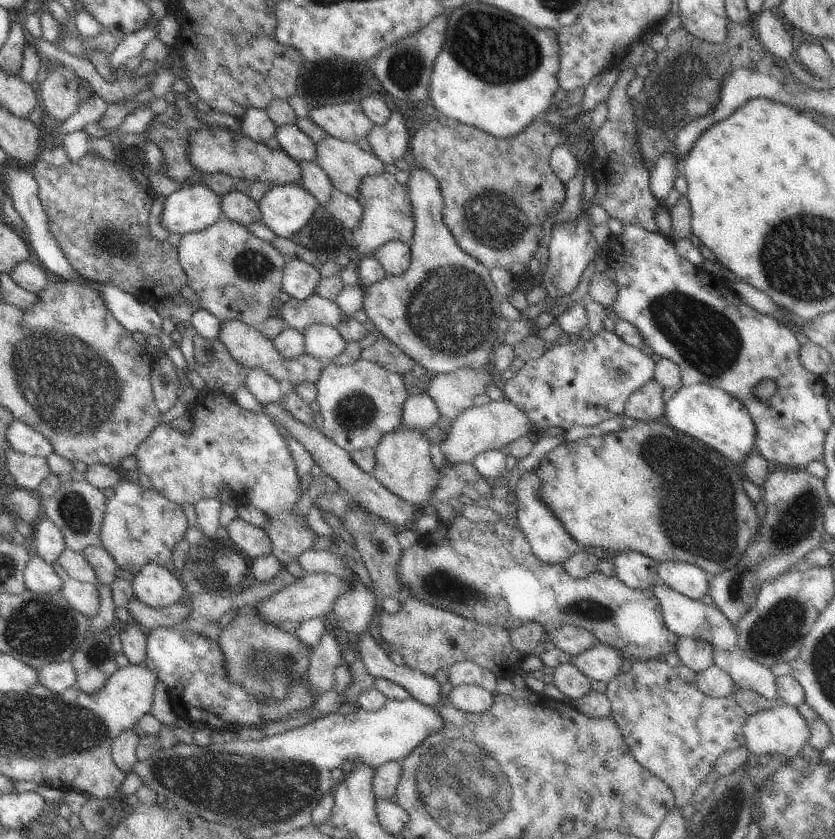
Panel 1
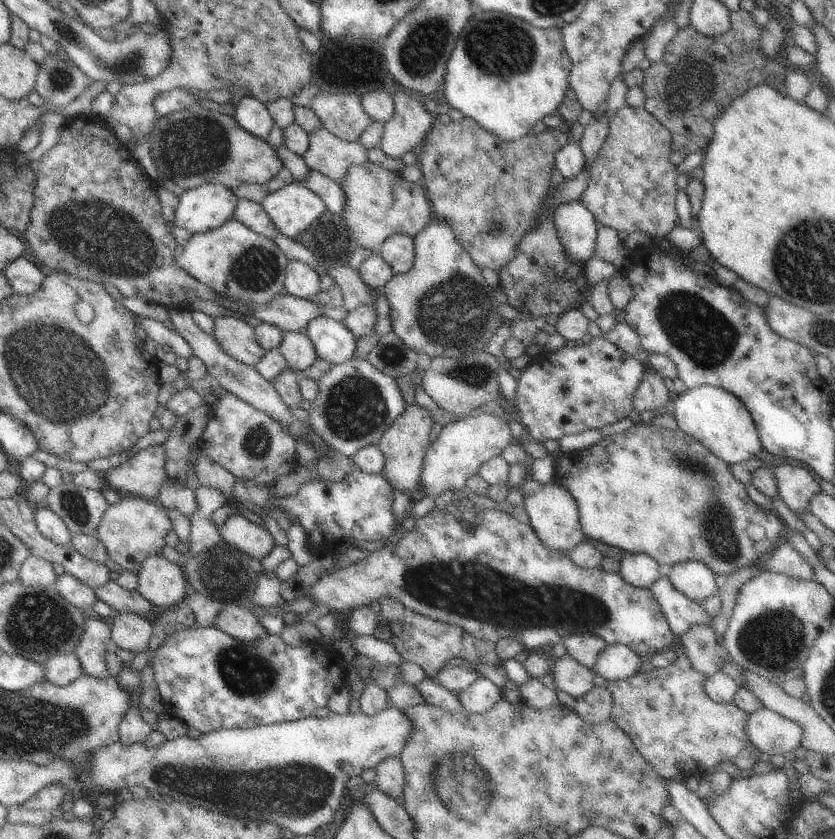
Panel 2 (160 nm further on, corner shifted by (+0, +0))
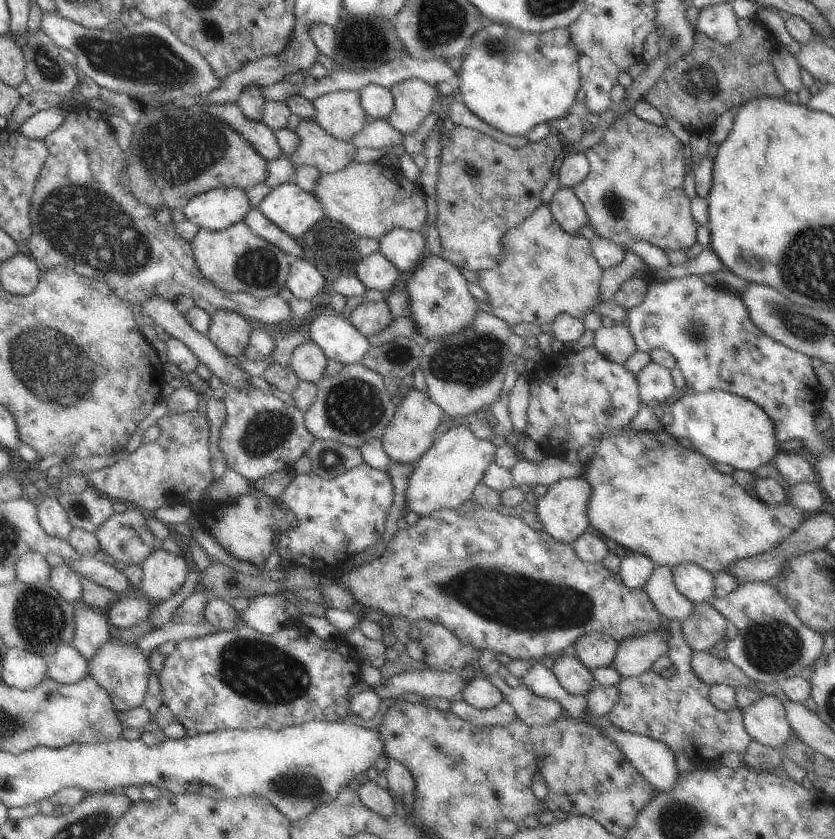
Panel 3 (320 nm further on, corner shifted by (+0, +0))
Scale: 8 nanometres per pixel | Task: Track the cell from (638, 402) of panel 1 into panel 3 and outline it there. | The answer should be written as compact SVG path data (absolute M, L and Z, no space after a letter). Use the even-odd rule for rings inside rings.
M652 361L637 375L637 384L641 404L652 409L671 403L678 392L671 372Z

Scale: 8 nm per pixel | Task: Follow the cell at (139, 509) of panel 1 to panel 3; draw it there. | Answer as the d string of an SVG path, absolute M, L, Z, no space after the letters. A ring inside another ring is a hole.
M132 506L126 512L115 513L94 533L100 549L127 566L142 565L155 551L154 535L142 509Z

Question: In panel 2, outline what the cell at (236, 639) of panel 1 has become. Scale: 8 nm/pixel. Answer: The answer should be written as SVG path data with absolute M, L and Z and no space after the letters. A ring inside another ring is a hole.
M224 604L215 620L215 627L237 640L254 642L267 635L258 617L247 605Z

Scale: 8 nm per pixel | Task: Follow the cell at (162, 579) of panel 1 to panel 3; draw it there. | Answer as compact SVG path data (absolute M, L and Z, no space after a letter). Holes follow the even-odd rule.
M156 550L141 565L142 579L139 590L151 603L164 603L183 589L188 562L180 554Z

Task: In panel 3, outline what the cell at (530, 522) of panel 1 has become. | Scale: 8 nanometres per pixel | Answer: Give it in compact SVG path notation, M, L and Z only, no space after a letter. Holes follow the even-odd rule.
M584 477L558 480L550 487L536 492L532 500L536 507L535 513L538 515L538 520L542 523L542 530L556 541L573 546L574 542L591 526L586 510L590 496L592 496L592 486Z

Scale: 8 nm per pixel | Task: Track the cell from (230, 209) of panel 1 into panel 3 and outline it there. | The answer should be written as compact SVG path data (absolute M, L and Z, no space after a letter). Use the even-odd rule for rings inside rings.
M252 207L252 210L244 216L243 222L256 236L278 246L286 254L293 255L297 259L303 259L303 250L300 248L300 244L296 242L296 239L272 223L257 207Z

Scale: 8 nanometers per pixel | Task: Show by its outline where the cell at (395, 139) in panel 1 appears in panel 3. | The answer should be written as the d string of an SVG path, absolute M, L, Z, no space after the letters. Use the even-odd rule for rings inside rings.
M417 77L398 82L390 90L395 106L388 122L403 137L414 132L433 112L434 102L440 96L436 84Z

